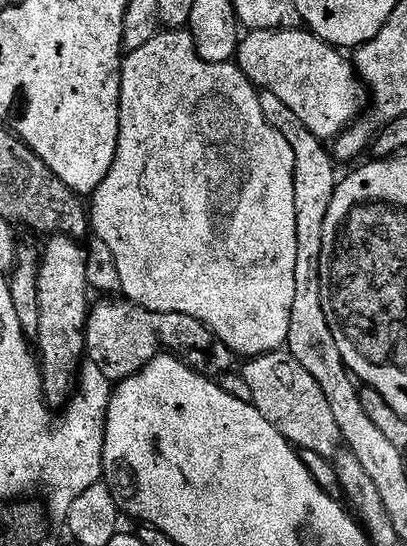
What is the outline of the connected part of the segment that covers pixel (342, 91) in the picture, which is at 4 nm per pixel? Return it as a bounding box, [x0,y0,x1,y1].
[235,29,366,141]

